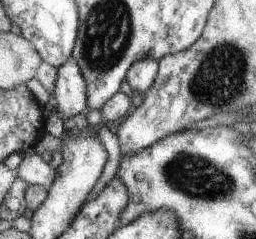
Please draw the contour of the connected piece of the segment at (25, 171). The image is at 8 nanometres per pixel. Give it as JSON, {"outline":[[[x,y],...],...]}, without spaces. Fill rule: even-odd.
{"outline":[[[31,149],[23,155],[23,159],[16,168],[17,176],[29,185],[42,185],[50,188],[57,177],[57,170],[52,170],[48,161]]]}

